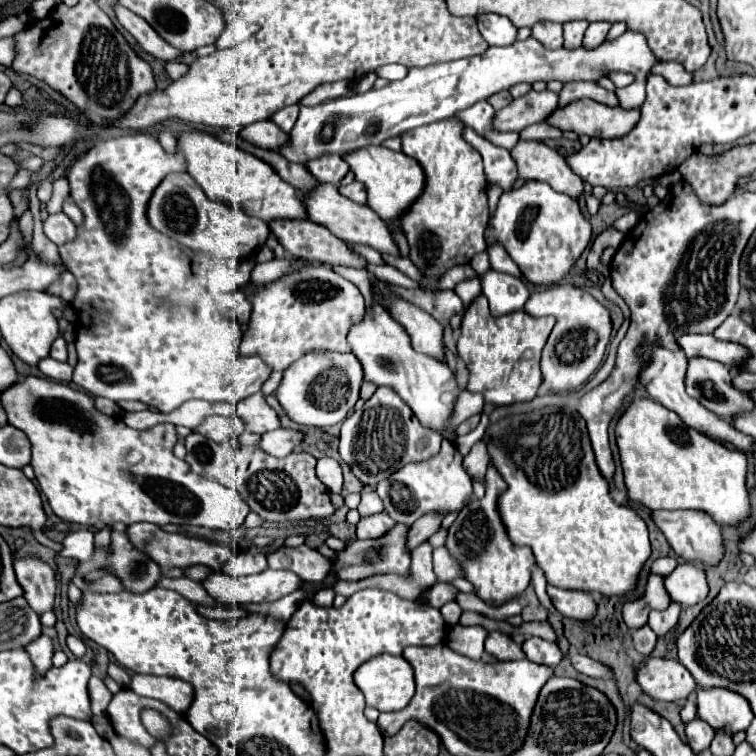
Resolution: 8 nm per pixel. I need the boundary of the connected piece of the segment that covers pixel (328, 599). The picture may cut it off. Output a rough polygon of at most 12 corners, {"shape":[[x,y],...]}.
{"shape":[[321,588],[315,594],[315,604],[331,606],[335,592],[333,588]]}

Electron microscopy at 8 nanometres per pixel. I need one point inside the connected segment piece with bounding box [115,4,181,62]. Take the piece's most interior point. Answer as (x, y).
(147, 38)

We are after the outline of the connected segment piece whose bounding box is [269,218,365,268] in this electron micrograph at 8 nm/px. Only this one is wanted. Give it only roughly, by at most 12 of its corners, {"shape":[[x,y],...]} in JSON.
{"shape":[[307,218],[271,220],[277,242],[329,266],[365,266],[343,240]]}

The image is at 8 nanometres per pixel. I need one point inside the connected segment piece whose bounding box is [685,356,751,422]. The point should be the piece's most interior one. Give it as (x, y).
(708, 381)

